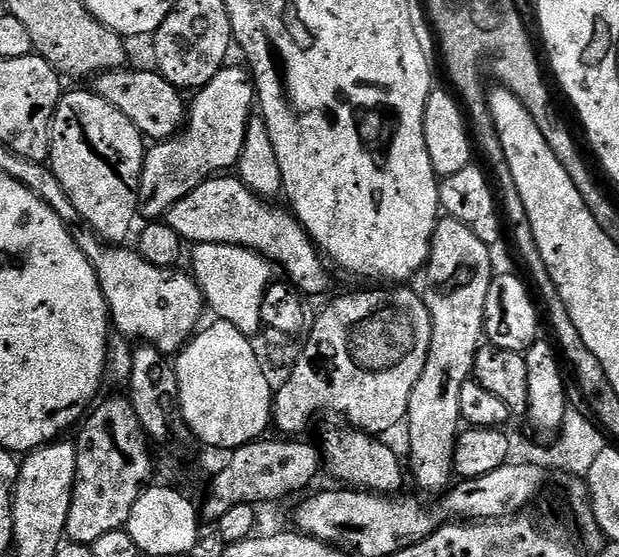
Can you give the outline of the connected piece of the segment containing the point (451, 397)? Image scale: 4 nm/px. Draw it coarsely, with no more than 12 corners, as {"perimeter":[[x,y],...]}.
{"perimeter":[[439,220],[420,296],[432,339],[408,399],[424,492],[455,476],[460,387],[484,341],[490,253]]}

